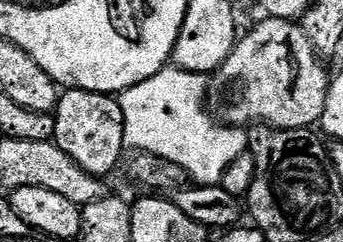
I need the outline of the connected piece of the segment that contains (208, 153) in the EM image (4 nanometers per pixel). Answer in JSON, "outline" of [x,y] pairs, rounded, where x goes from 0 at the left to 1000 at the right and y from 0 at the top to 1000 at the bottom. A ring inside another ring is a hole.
{"outline":[[[481,277],[458,310],[344,388],[364,508],[367,612],[443,632],[539,690],[571,769],[641,760],[679,665],[723,628],[723,537],[621,496],[598,430],[606,347],[595,306]]]}

